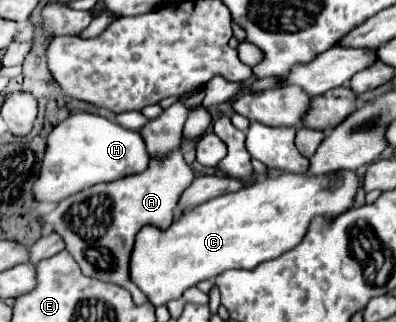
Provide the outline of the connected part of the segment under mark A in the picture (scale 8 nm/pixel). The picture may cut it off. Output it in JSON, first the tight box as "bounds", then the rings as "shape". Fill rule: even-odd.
{"bounds":[41,152,193,304],"shape":[[[181,152],[169,154],[165,160],[151,158],[151,166],[131,178],[95,184],[79,194],[65,198],[51,214],[41,220],[53,224],[55,232],[67,244],[67,250],[81,266],[83,274],[101,282],[111,282],[127,288],[133,296],[135,304],[145,304],[147,296],[131,282],[129,276],[129,260],[135,246],[135,236],[143,226],[155,226],[159,230],[167,230],[175,218],[175,206],[183,190],[193,182],[193,170],[183,160]],[[113,202],[115,202],[115,218],[113,218]],[[101,248],[109,252],[101,252]]]}

